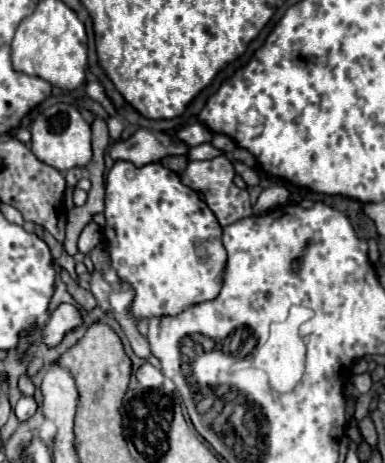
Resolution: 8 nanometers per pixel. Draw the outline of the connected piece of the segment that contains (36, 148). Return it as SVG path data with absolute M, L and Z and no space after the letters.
M56 103L42 113L32 123L32 153L46 165L66 173L74 167L86 167L92 159L90 147L90 125L84 121L80 111L68 103Z

